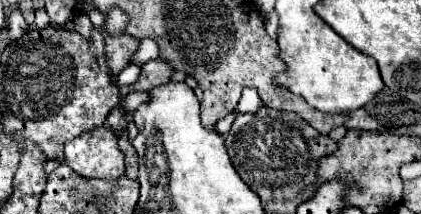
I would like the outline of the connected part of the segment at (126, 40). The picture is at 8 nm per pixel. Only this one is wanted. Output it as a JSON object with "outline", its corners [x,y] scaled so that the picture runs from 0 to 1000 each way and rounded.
{"outline":[[[254,168],[254,271],[259,271],[259,308],[268,318],[264,346],[268,346],[268,374],[278,364],[278,346],[311,290],[316,252],[325,243],[330,224],[330,187],[316,178],[316,168]]]}

